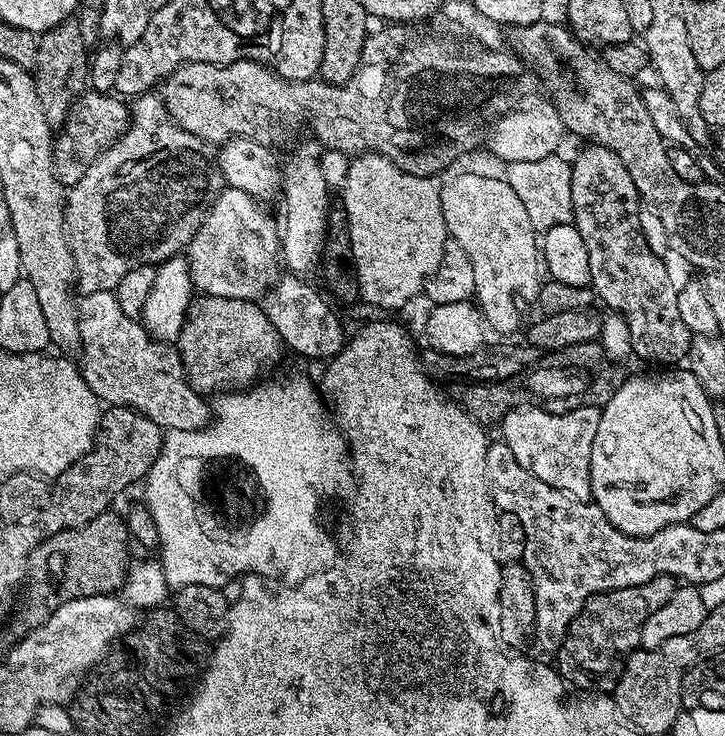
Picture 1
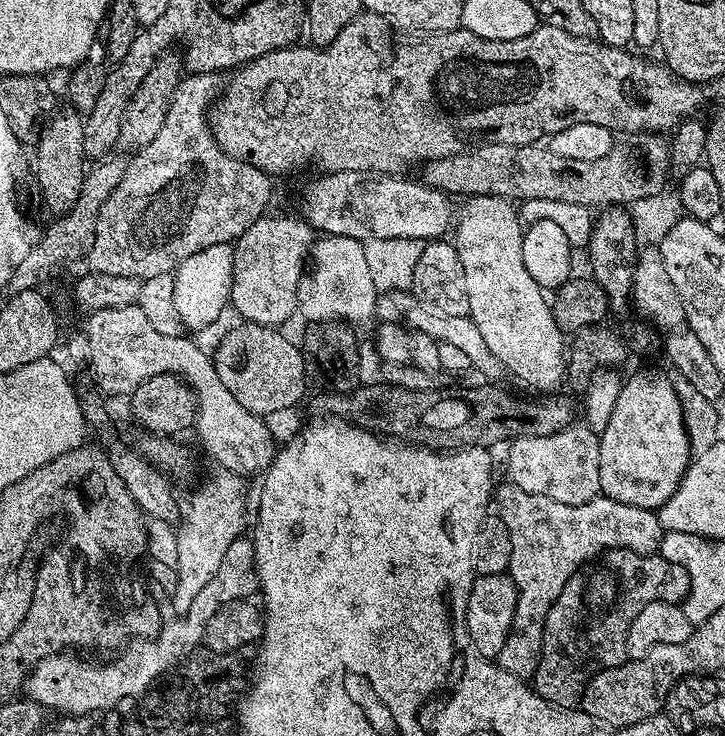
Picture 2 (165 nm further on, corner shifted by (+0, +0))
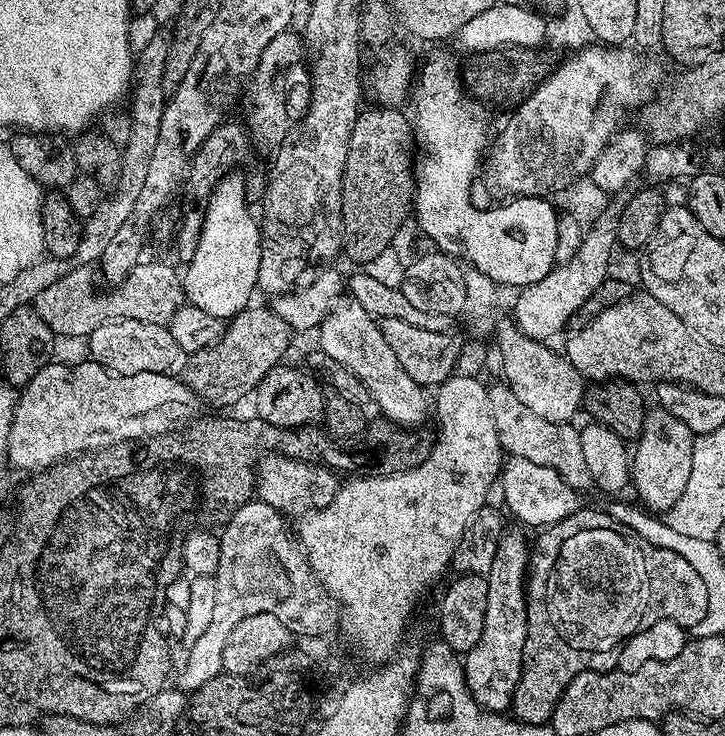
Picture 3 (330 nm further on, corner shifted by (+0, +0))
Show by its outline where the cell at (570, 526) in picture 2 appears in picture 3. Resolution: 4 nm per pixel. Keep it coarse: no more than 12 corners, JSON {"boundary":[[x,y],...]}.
{"boundary":[[509,527],[486,573],[470,694],[507,713],[522,674],[530,540]]}

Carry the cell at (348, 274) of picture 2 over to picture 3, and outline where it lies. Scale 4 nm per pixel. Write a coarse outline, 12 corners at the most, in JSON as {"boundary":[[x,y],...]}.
{"boundary":[[353,298],[332,305],[319,347],[356,375],[383,419],[428,416],[414,382]]}

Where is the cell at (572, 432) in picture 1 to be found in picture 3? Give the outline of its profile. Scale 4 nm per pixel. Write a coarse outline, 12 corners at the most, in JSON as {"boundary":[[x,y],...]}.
{"boundary":[[508,456],[498,477],[508,507],[535,530],[582,508],[550,466]]}

